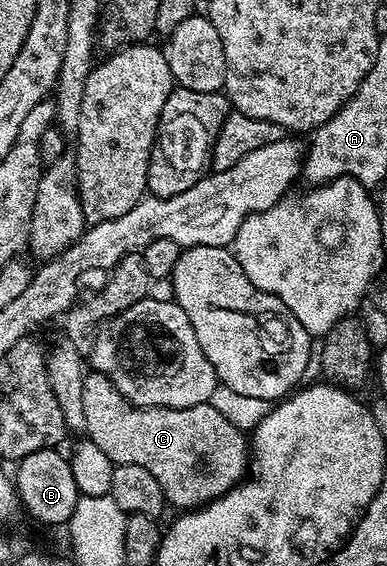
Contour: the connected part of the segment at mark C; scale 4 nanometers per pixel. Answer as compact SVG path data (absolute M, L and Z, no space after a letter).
M90 370L83 381L83 421L87 439L97 445L114 465L126 460L143 463L148 473L159 481L166 504L173 506L174 503L181 507L177 509L203 507L205 502L201 497L212 497L214 500L227 494L246 478L251 462L251 443L246 432L231 425L231 421L227 421L227 417L223 417L223 413L219 413L219 409L215 409L209 402L191 405L187 409L135 407L121 396L115 385L111 385L107 376L95 370Z

